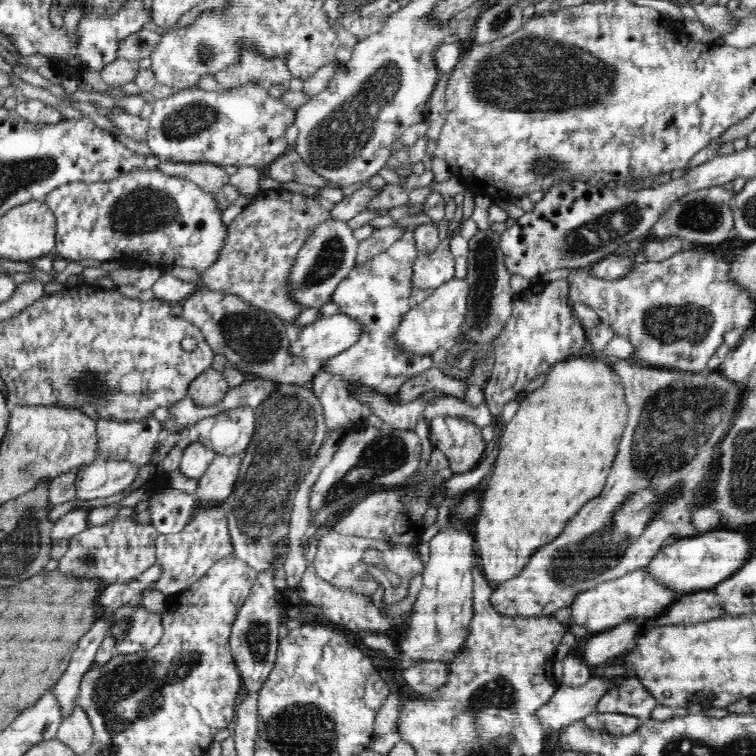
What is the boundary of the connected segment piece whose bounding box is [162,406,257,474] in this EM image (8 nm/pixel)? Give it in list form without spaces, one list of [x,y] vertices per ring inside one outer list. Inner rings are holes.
[[[240,406],[240,408],[232,408],[226,410],[222,414],[216,414],[210,418],[204,418],[188,428],[188,438],[180,440],[173,449],[170,450],[162,468],[166,474],[179,469],[181,456],[184,448],[193,443],[201,443],[203,446],[211,448],[215,453],[224,456],[242,456],[243,452],[252,444],[252,438],[256,432],[257,413],[250,406]]]

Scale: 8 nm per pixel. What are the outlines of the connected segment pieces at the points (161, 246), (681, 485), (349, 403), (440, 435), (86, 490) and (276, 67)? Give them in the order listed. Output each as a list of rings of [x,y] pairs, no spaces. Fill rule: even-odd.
[[[135,168],[117,179],[101,183],[68,183],[50,191],[45,202],[54,213],[57,226],[54,257],[76,261],[91,258],[122,263],[142,263],[150,268],[185,266],[204,274],[226,244],[228,227],[222,222],[223,202],[219,195],[203,191],[194,182],[164,174],[159,169]]]
[[[610,356],[606,360],[620,377],[630,408],[628,424],[608,474],[606,488],[598,498],[590,500],[570,524],[566,524],[562,536],[536,550],[518,576],[493,588],[490,603],[504,616],[553,615],[561,608],[570,607],[579,593],[648,566],[670,536],[680,540],[698,535],[690,523],[690,513],[702,507],[707,497],[705,488],[714,478],[716,462],[720,458],[716,446],[724,440],[736,418],[744,395],[742,383],[726,378],[721,371],[710,372],[708,368],[694,373],[652,367],[628,358]]]
[[[405,228],[402,238],[395,241],[388,250],[376,254],[370,262],[362,266],[354,266],[330,296],[334,304],[340,307],[340,313],[362,323],[362,334],[358,342],[354,342],[350,348],[324,361],[320,370],[314,374],[312,390],[323,409],[328,434],[343,428],[345,436],[348,436],[356,430],[366,428],[372,413],[366,402],[362,405],[362,402],[351,394],[349,388],[352,385],[360,383],[394,400],[404,382],[432,368],[431,356],[407,354],[407,350],[401,350],[401,346],[393,338],[398,323],[411,309],[408,300],[414,291],[411,284],[416,257],[413,229]]]
[[[454,416],[432,418],[428,433],[432,447],[444,453],[454,476],[472,471],[482,461],[487,443],[474,422]]]
[[[98,458],[78,472],[75,481],[76,498],[82,501],[114,496],[136,480],[139,470],[130,461]]]
[[[244,49],[240,62],[228,66],[216,74],[215,79],[224,89],[242,86],[247,82],[255,82],[266,88],[272,84],[282,84],[288,89],[292,74],[285,61],[280,58],[265,58],[254,49]]]

